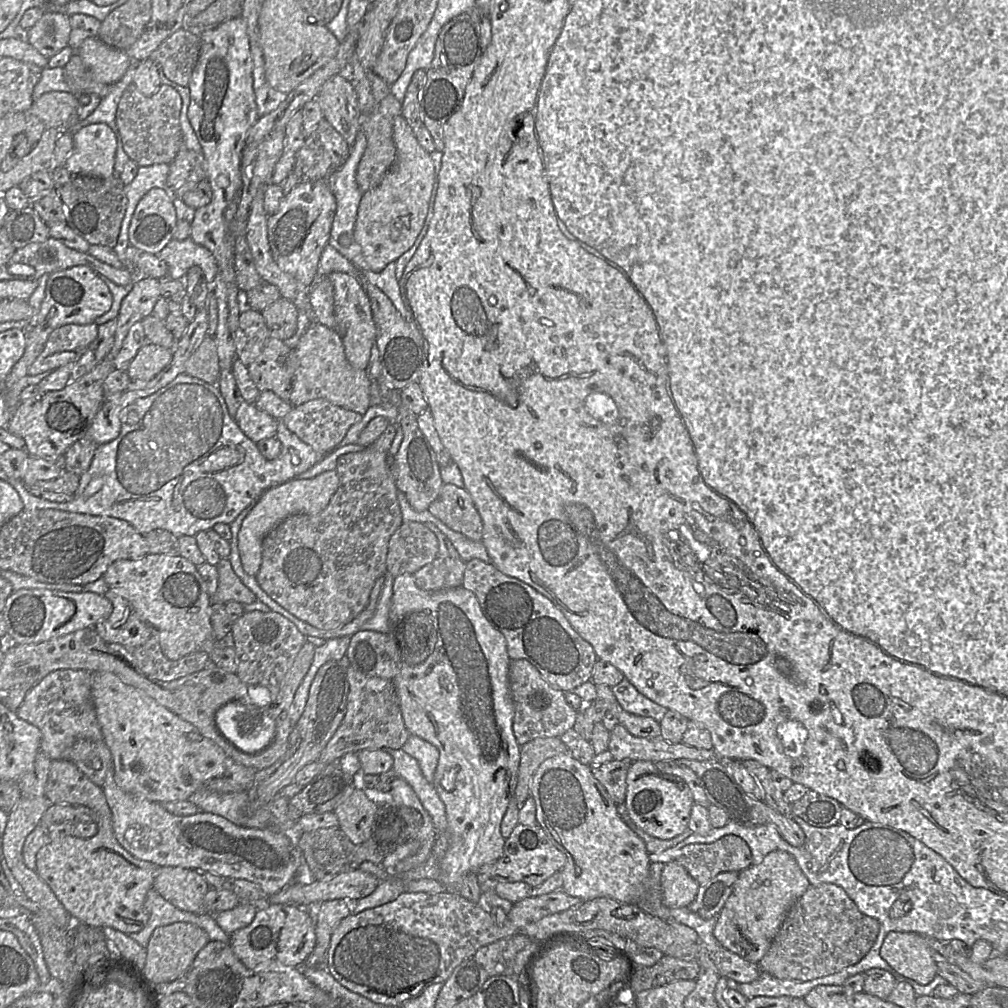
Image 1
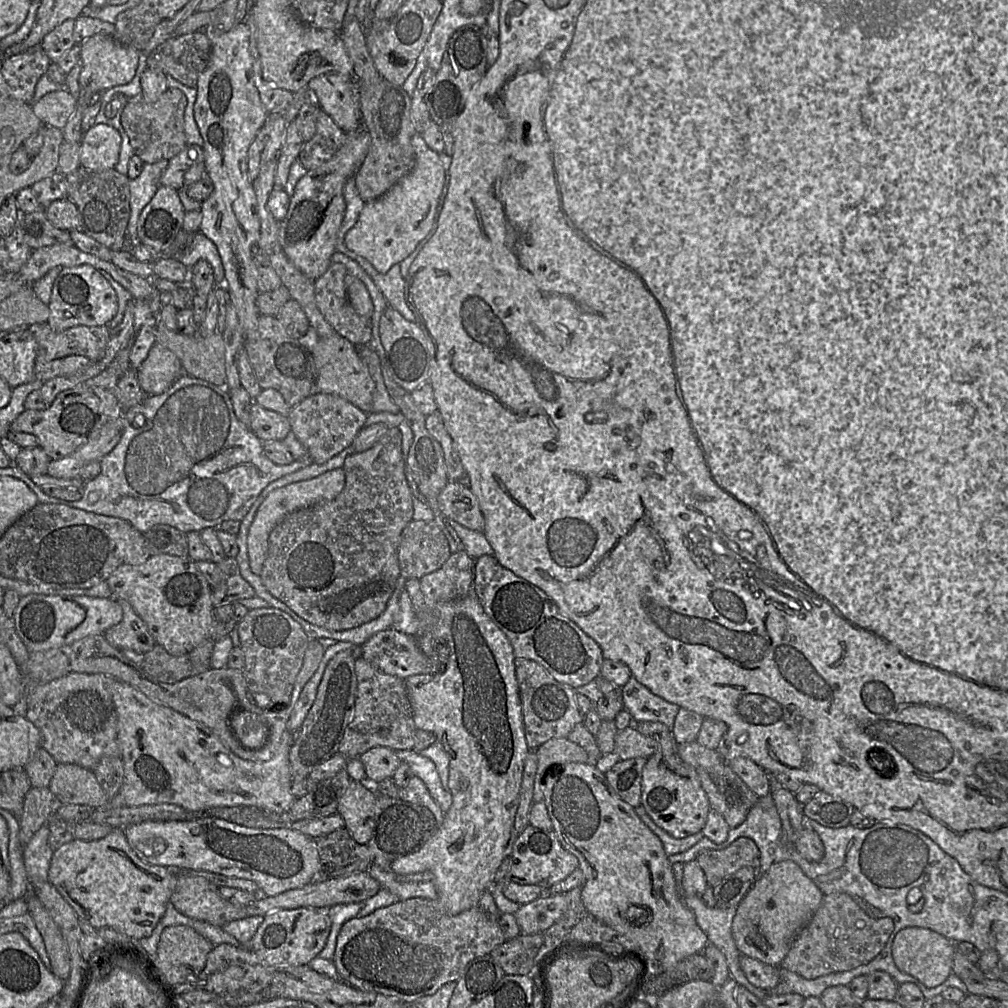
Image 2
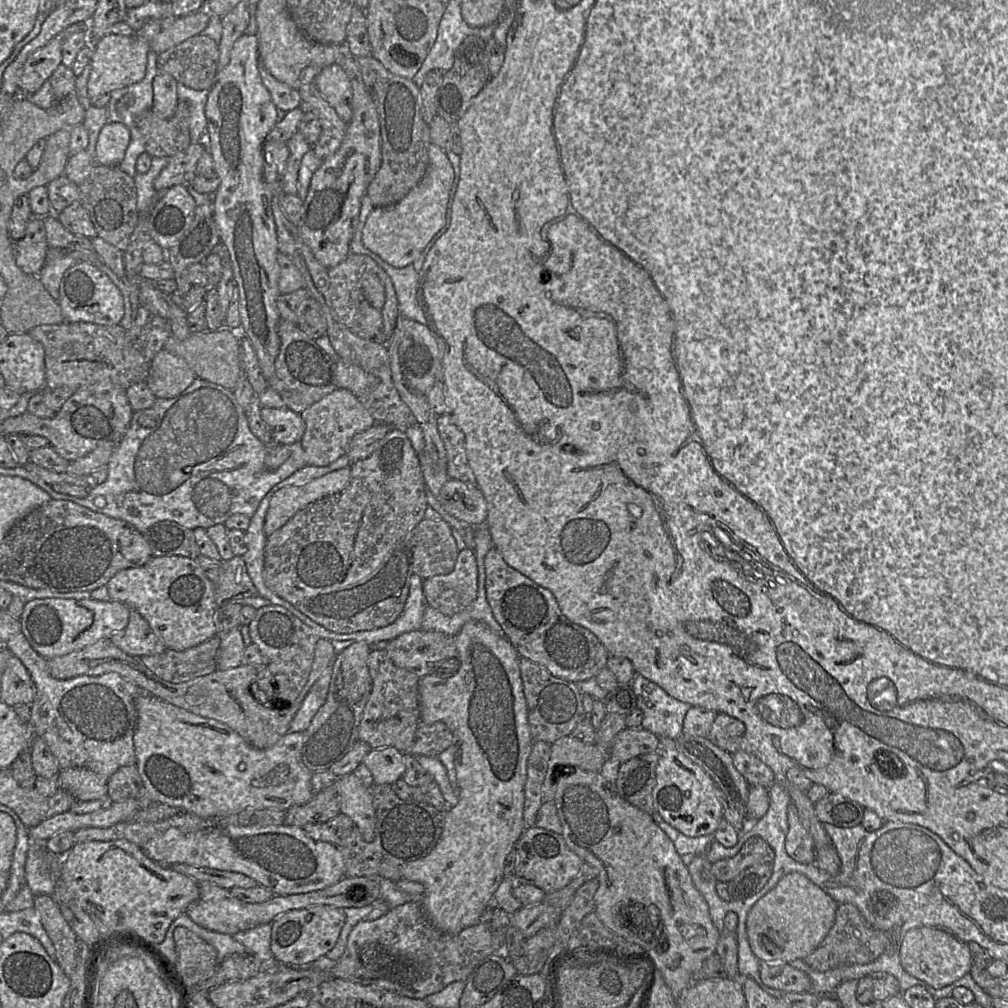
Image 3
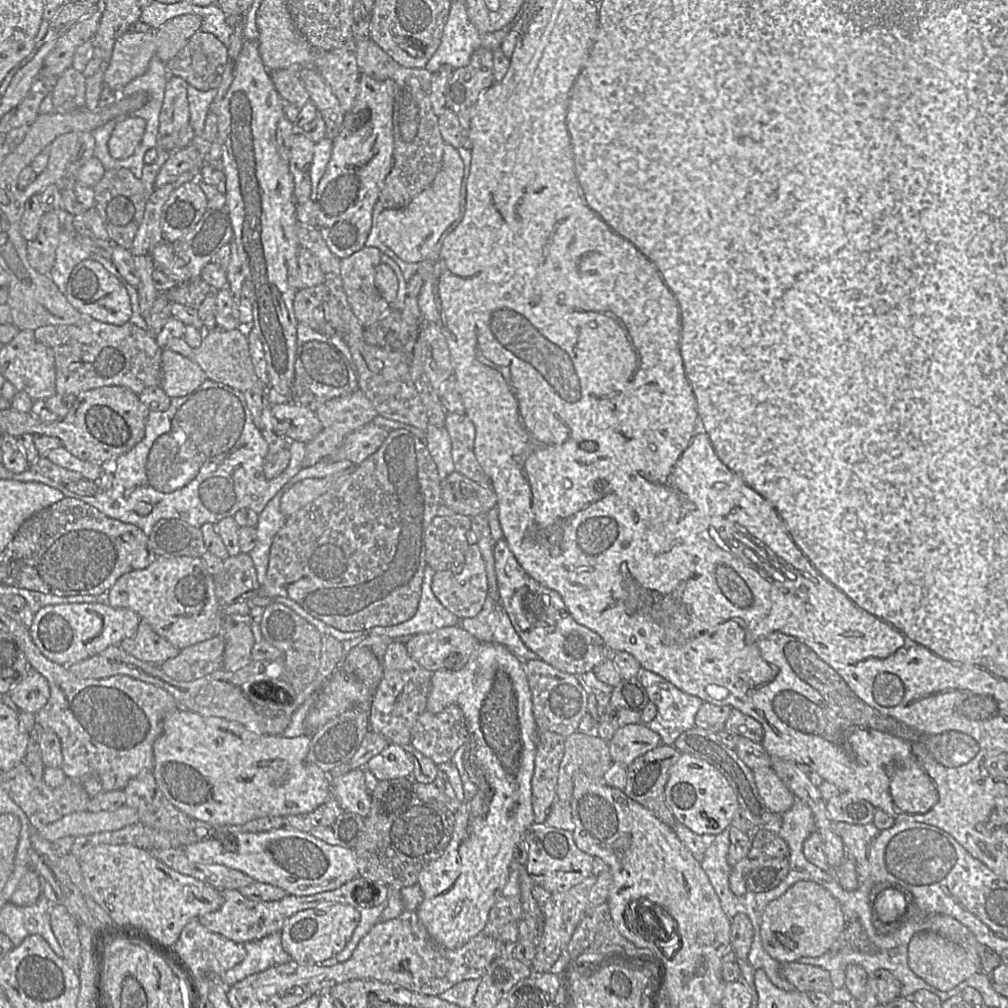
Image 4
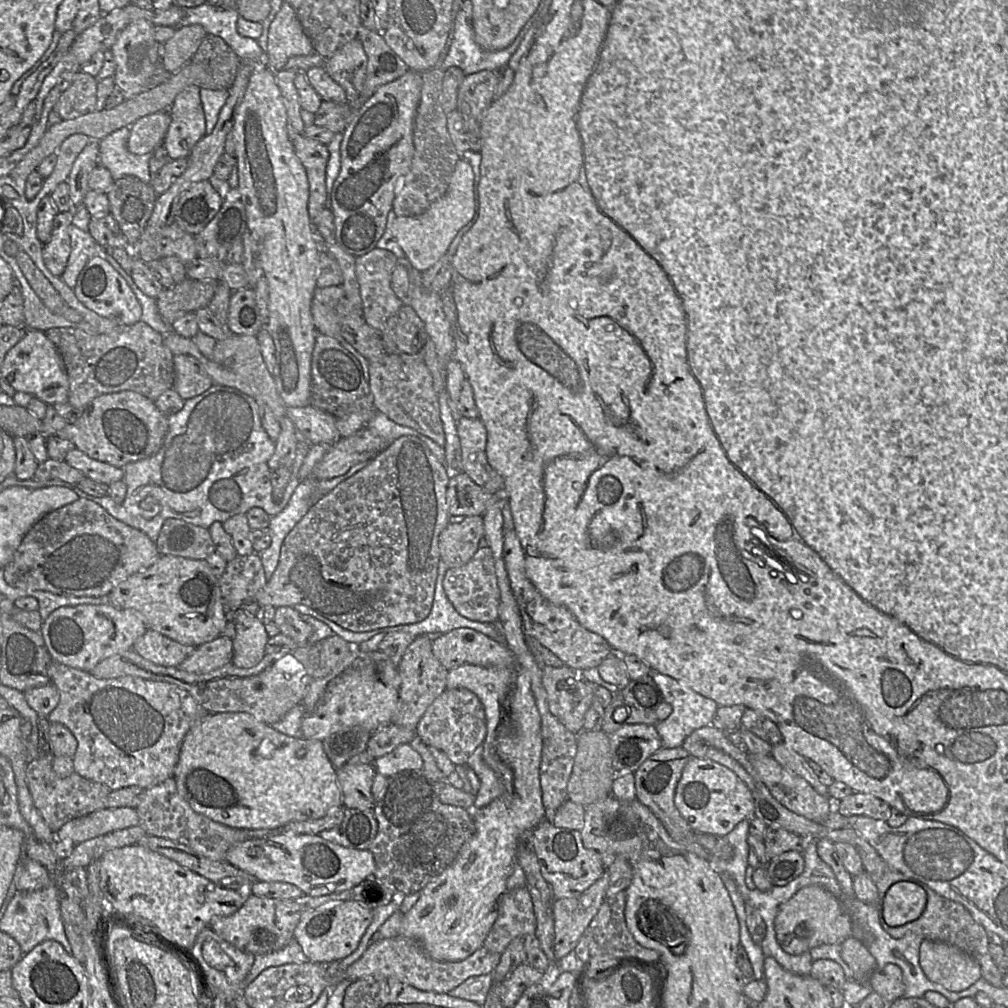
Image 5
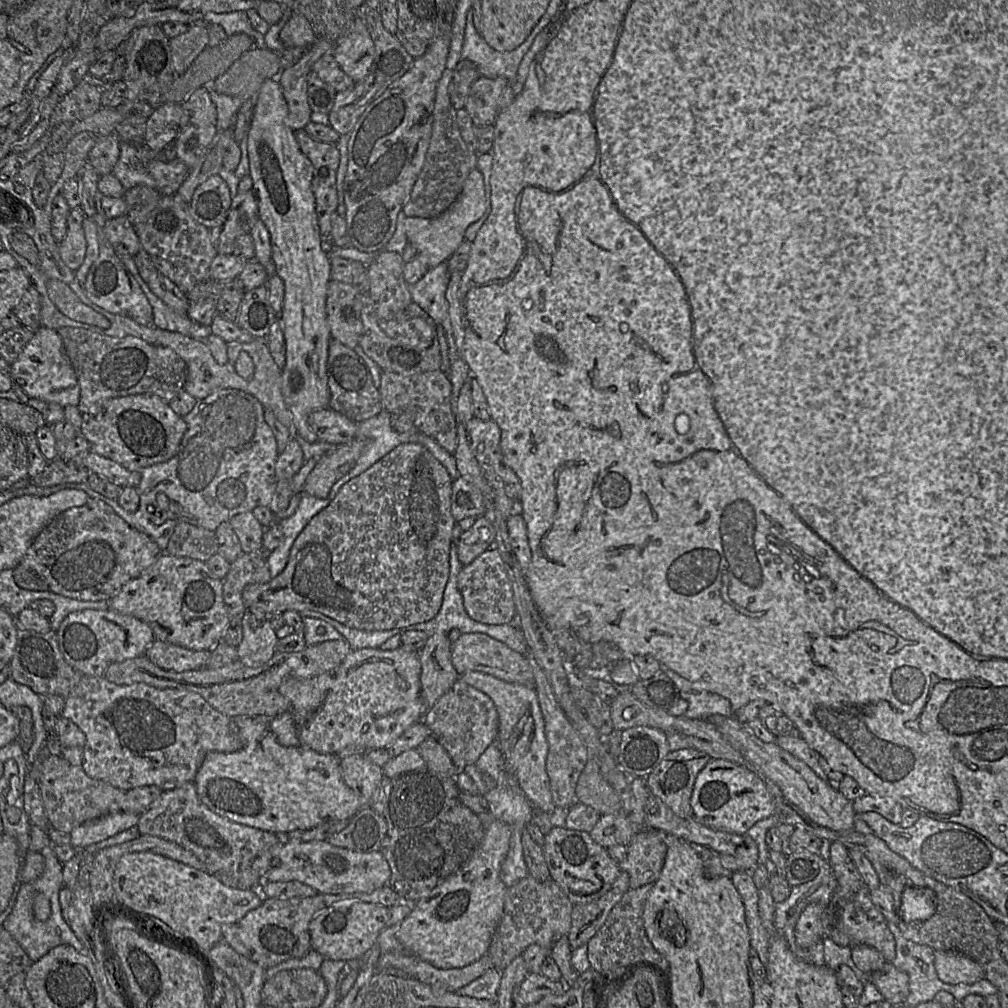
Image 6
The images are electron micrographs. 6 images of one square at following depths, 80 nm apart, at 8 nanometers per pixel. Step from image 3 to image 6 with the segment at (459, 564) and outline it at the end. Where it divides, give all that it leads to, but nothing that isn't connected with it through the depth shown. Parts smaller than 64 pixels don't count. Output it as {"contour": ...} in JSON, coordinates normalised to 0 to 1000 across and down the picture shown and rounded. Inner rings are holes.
{"contour":[[[493,543],[484,545],[465,561],[459,562],[454,570],[453,583],[458,590],[464,611],[484,620],[499,620],[510,617],[512,602],[505,562],[499,557]]]}

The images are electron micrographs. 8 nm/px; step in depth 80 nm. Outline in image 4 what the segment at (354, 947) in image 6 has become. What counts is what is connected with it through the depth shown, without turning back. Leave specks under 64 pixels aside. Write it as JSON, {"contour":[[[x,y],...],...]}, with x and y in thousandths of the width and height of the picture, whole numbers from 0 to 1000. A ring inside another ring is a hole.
{"contour":[[[322,896],[312,901],[297,904],[282,916],[278,928],[281,941],[288,947],[290,954],[299,957],[313,957],[330,950],[338,944],[348,932],[351,923],[357,915],[357,905],[354,901],[339,896]]]}

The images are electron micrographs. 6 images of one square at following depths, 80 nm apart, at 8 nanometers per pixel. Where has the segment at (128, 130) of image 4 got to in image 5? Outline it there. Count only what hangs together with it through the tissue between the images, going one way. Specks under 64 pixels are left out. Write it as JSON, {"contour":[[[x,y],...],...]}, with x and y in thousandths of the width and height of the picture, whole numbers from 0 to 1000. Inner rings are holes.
{"contour":[[[158,110],[137,118],[128,126],[126,148],[132,153],[152,152],[161,144],[170,122],[167,110]]]}

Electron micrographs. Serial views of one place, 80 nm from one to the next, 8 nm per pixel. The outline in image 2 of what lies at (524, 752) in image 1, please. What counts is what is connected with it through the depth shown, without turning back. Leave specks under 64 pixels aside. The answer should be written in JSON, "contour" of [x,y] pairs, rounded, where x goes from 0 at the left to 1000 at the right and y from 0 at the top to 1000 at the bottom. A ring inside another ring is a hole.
{"contour":[[[563,731],[548,732],[531,743],[533,767],[530,778],[530,796],[539,795],[539,778],[542,769],[554,760],[564,756],[582,757],[583,748]]]}

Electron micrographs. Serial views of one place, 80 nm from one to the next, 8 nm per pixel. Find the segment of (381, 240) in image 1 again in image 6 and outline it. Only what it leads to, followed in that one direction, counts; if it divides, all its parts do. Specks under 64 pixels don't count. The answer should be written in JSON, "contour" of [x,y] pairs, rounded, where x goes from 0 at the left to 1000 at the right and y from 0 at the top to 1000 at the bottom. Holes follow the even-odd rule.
{"contour":[[[470,168],[465,173],[459,188],[449,203],[432,216],[402,216],[401,225],[405,242],[410,244],[414,252],[424,255],[427,267],[441,260],[454,247],[461,237],[463,227],[475,219],[484,206],[484,194],[477,170]]]}

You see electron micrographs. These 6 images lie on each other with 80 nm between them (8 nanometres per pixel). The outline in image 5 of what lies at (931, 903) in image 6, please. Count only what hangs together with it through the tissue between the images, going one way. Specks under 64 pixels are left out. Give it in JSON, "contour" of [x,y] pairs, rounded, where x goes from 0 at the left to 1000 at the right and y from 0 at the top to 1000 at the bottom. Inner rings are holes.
{"contour":[[[905,874],[886,877],[874,893],[874,909],[881,919],[895,919],[914,909],[921,895],[921,884]]]}

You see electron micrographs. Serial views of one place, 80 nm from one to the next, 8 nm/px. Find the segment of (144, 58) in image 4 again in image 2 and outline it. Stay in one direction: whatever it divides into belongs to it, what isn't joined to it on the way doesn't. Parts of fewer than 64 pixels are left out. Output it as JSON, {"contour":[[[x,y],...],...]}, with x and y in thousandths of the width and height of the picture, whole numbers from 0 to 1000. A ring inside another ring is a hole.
{"contour":[[[97,34],[88,37],[79,45],[81,69],[78,81],[85,99],[93,93],[100,93],[111,86],[127,83],[135,74],[140,52],[124,46],[110,35]]]}

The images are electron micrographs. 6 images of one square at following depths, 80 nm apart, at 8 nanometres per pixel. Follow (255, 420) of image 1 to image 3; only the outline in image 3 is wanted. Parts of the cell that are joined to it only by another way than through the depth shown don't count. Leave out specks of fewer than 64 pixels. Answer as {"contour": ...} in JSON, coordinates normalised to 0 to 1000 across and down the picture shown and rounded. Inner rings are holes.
{"contour":[[[261,404],[259,414],[270,431],[272,440],[290,440],[300,436],[303,420],[298,410],[286,404]]]}

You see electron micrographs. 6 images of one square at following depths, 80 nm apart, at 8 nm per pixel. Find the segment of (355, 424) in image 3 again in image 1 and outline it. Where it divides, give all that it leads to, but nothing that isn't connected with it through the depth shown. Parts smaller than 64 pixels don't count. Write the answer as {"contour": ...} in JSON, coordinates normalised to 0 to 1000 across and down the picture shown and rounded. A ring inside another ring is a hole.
{"contour":[[[315,395],[290,403],[279,418],[283,424],[299,438],[321,451],[332,446],[341,436],[348,423],[358,416],[358,411],[334,403],[325,397]]]}

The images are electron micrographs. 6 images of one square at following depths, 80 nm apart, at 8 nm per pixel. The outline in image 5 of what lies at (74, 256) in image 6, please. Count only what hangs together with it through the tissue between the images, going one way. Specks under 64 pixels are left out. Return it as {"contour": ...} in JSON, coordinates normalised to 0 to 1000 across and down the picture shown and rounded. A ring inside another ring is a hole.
{"contour":[[[58,211],[49,238],[44,242],[43,257],[48,268],[55,274],[60,274],[70,251],[70,236],[68,228],[72,223],[73,212]]]}

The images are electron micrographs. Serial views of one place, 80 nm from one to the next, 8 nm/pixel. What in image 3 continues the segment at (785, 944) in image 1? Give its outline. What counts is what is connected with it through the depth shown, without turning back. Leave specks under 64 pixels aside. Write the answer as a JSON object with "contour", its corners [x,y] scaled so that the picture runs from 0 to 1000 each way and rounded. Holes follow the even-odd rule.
{"contour":[[[844,896],[831,897],[828,915],[813,938],[797,952],[805,960],[813,964],[860,956],[872,949],[883,938],[879,925],[864,919],[851,901]]]}

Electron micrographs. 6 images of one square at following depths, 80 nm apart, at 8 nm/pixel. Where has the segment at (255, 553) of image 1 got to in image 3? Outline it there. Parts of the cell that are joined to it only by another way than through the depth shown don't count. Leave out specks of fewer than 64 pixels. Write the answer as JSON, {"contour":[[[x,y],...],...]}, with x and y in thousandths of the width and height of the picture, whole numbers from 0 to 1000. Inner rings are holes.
{"contour":[[[347,463],[334,465],[300,481],[276,486],[268,496],[262,528],[267,533],[283,521],[296,507],[330,490],[340,487],[347,479]]]}

